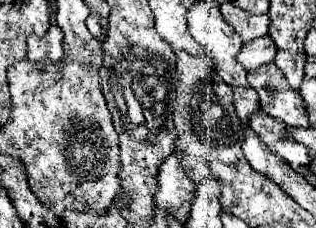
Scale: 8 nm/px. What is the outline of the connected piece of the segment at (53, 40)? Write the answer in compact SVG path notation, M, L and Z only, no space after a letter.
M53 24L45 36L29 36L27 40L27 58L33 62L41 62L41 60L51 60L53 64L59 64L63 54L61 48L61 40L63 40L63 32L61 28L57 28L57 24Z

